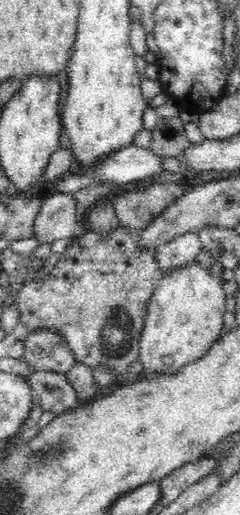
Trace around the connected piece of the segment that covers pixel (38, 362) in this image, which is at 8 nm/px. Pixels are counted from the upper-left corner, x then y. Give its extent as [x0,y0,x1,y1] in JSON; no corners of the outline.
[22,330,76,375]

